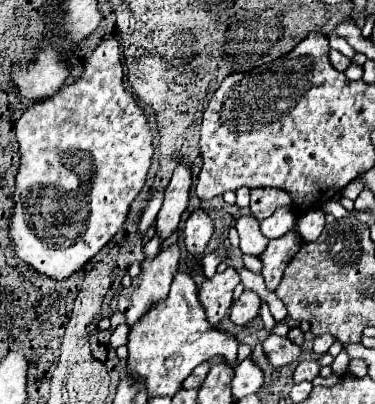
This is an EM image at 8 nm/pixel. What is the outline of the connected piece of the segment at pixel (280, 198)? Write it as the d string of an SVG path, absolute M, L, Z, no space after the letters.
M254 188L250 192L250 212L258 220L272 216L280 206L290 206L290 194L280 188Z

